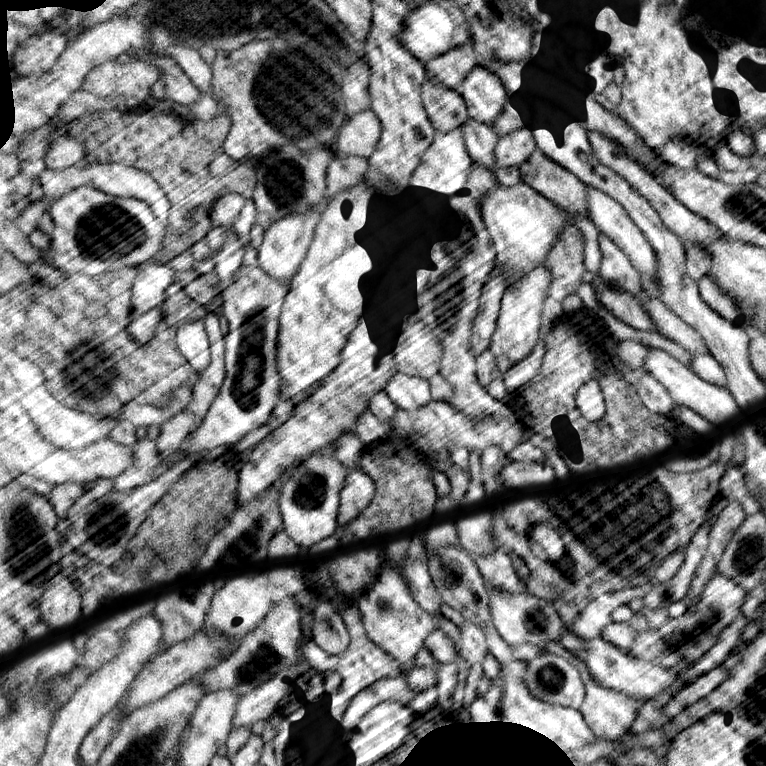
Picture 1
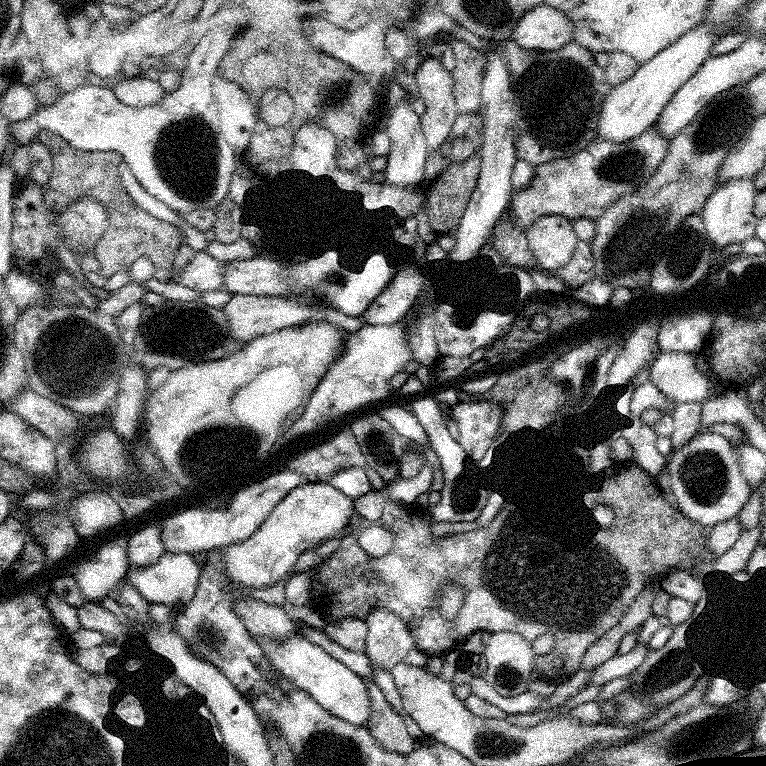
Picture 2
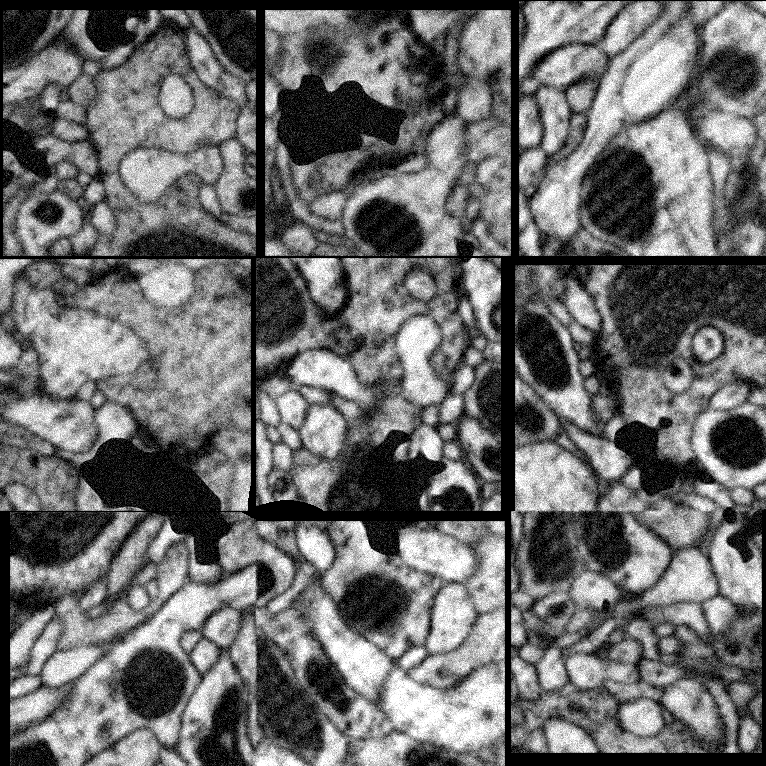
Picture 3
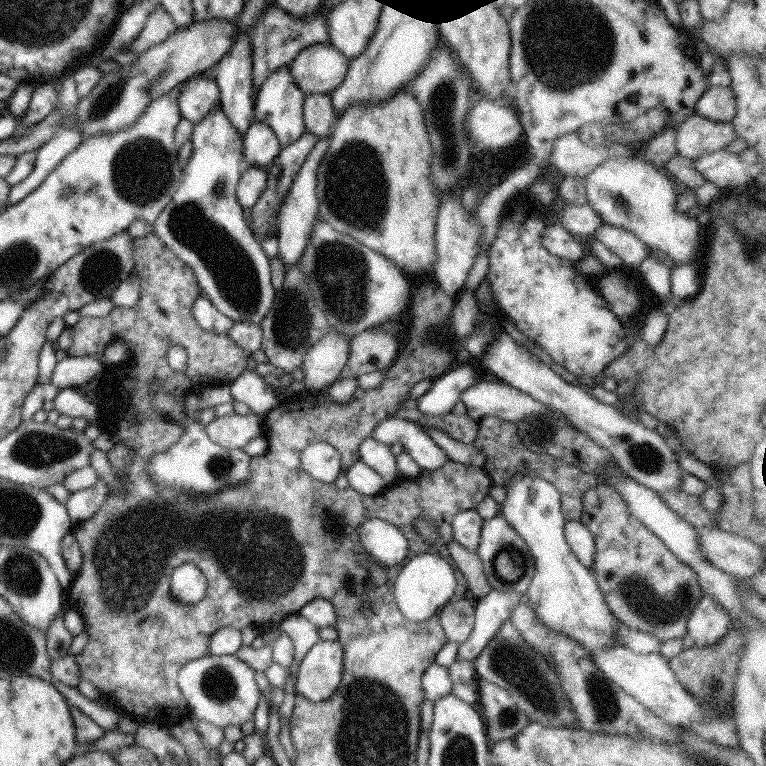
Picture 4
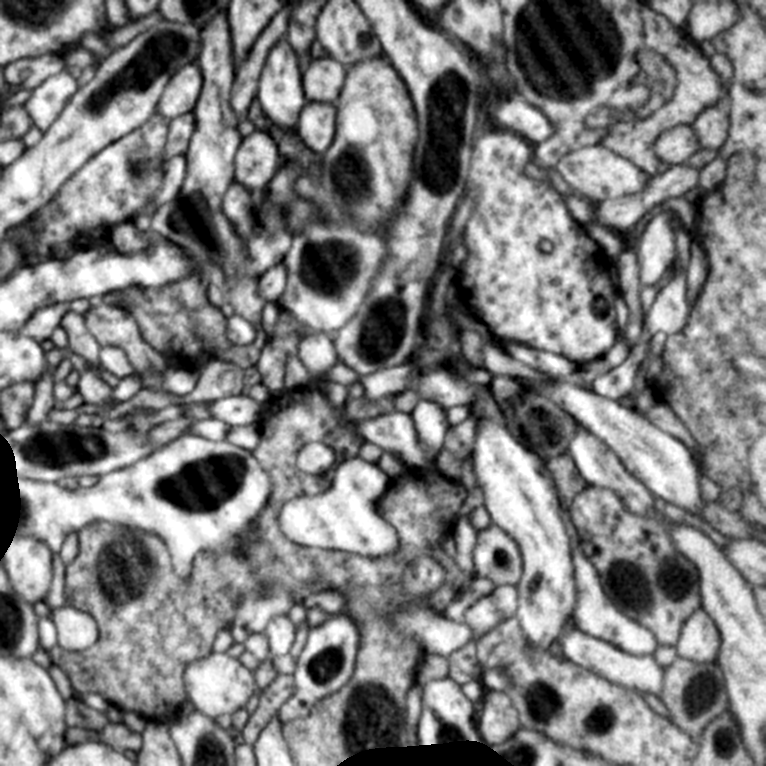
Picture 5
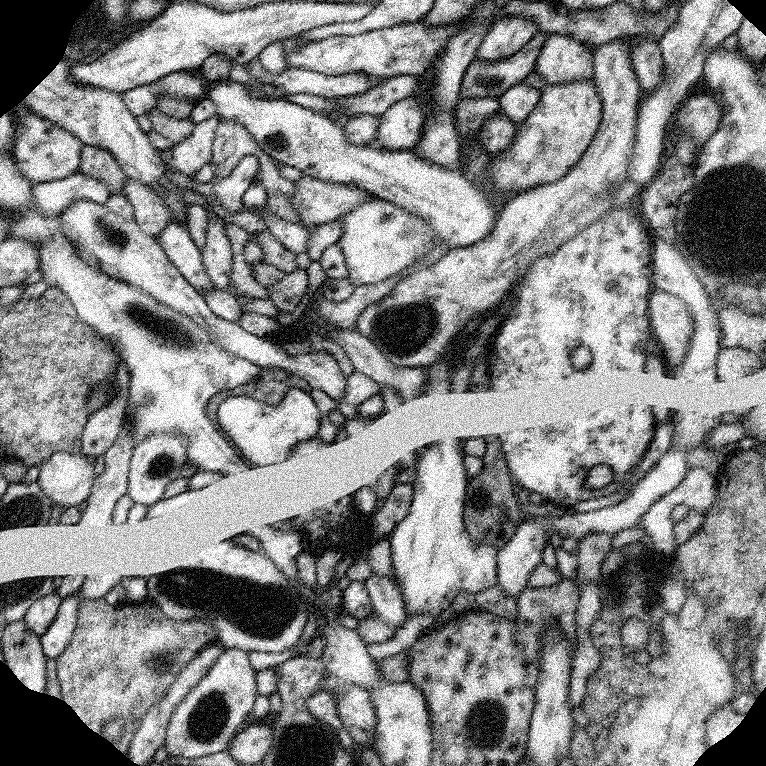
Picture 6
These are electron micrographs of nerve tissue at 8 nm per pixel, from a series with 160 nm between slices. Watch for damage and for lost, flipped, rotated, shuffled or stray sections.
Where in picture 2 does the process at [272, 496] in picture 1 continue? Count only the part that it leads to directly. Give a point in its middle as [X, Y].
[584, 187]

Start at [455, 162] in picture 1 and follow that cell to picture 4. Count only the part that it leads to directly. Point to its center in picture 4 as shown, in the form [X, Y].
[280, 103]

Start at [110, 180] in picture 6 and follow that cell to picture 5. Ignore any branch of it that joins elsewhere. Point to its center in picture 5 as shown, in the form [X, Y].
[15, 401]

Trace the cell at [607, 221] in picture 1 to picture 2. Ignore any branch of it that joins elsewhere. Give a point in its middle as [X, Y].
[334, 687]

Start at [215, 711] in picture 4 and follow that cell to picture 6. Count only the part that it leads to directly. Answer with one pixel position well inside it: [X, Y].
[66, 479]

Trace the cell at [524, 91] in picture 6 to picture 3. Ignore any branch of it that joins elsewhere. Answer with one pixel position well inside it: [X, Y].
[561, 67]

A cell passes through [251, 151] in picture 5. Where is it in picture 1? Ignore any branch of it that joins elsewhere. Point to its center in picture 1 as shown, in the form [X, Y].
[485, 94]

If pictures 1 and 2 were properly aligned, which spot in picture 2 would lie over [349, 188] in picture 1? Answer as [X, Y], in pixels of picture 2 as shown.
[186, 401]

